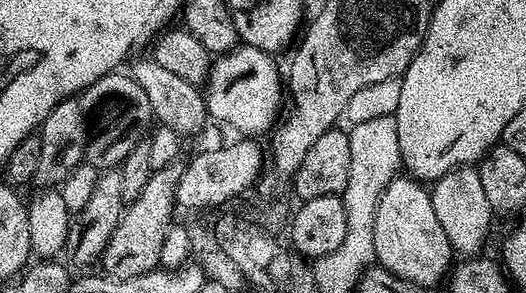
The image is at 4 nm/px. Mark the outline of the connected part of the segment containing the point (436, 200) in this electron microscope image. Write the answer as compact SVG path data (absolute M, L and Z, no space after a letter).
M465 164L454 170L447 170L441 178L435 179L430 193L438 222L442 224L442 230L446 232L453 251L460 256L479 255L488 238L488 229L494 221L490 200L486 198L486 191L482 188L479 169L475 165Z

